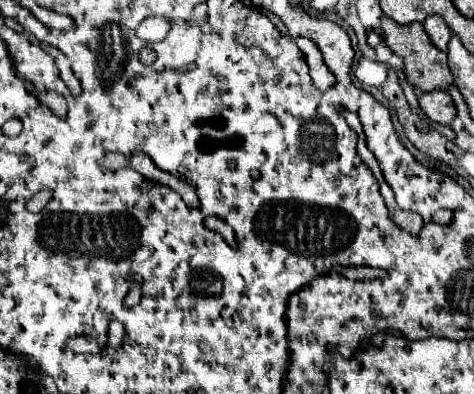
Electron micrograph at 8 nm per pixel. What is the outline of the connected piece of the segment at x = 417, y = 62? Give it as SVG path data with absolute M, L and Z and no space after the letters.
M381 16L381 36L385 44L403 58L403 72L409 80L411 86L429 92L429 90L447 90L449 84L453 84L453 76L449 72L447 64L447 54L435 48L429 40L429 36L423 30L423 24L411 24L411 26L401 26L397 22L391 22L391 18Z

